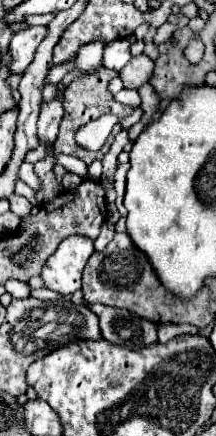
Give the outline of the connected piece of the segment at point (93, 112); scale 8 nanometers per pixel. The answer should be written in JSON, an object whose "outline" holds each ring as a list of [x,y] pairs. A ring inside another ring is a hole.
{"outline":[[[102,69],[102,71],[96,73],[94,77],[78,77],[78,79],[74,79],[74,81],[66,87],[66,91],[64,91],[64,109],[66,109],[66,113],[64,113],[64,117],[62,117],[58,136],[56,137],[56,143],[54,143],[54,149],[56,149],[56,151],[60,151],[60,153],[63,154],[76,155],[76,157],[80,157],[80,159],[86,161],[86,163],[92,163],[92,161],[102,159],[102,157],[106,155],[106,151],[108,151],[110,145],[114,143],[116,133],[122,129],[120,123],[112,129],[110,137],[106,139],[106,143],[102,145],[100,151],[88,151],[88,149],[82,149],[82,147],[76,143],[74,135],[76,135],[76,131],[78,131],[82,125],[86,125],[89,121],[98,119],[100,115],[114,113],[114,115],[118,115],[120,119],[124,119],[124,117],[128,117],[128,115],[132,113],[132,107],[130,107],[130,105],[122,105],[122,103],[118,103],[118,101],[114,99],[114,95],[108,91],[108,81],[114,79],[116,75],[118,75],[116,71]]]}

